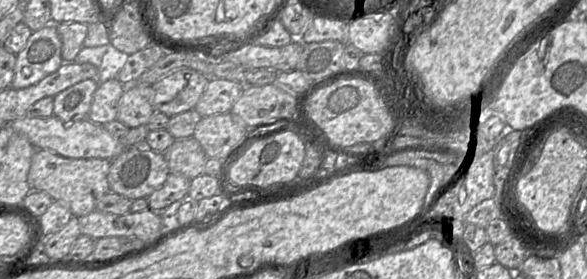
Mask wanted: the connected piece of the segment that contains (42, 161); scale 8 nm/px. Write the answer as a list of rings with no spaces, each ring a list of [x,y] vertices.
[[[37,149],[32,157],[28,183],[31,190],[45,192],[53,201],[63,203],[73,217],[83,217],[96,210],[100,198],[110,192],[108,173],[111,161],[66,158],[49,150]]]

